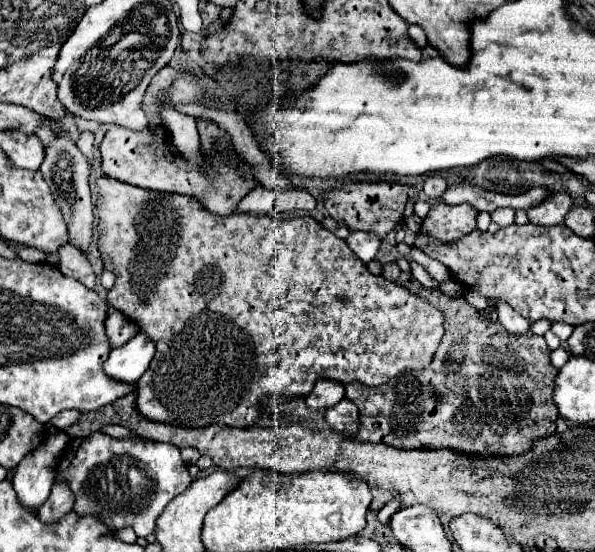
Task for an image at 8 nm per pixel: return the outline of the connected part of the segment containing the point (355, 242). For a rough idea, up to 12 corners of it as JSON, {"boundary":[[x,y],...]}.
{"boundary":[[350,233],[346,243],[370,263],[382,241],[374,233]]}

